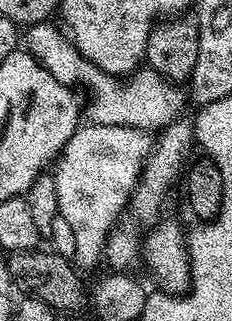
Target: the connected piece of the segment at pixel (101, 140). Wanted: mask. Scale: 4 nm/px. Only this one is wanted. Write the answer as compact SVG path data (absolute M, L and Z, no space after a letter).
M86 122L74 131L72 138L68 138L68 142L62 148L53 165L52 175L56 182L56 195L60 198L58 214L63 216L73 231L76 250L72 260L79 269L94 268L98 260L100 264L103 259L106 239L109 238L110 231L120 217L127 211L130 195L138 185L142 166L146 163L146 157L150 155L151 147L151 133L144 129L130 128L128 125L96 125Z

